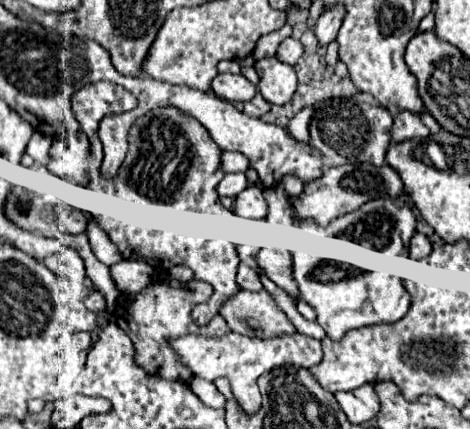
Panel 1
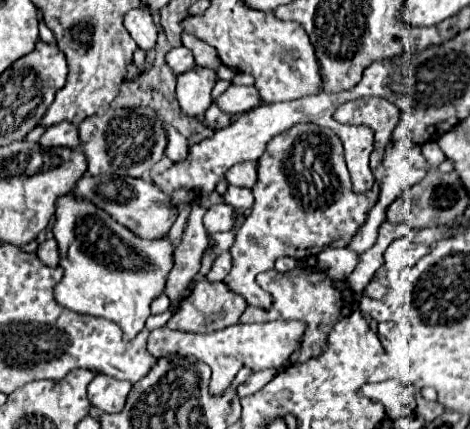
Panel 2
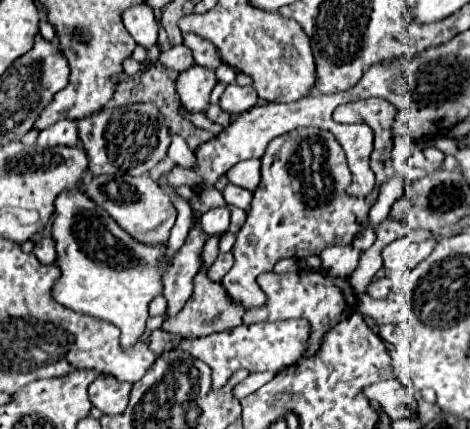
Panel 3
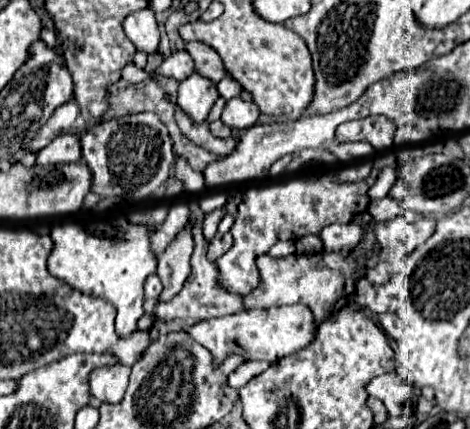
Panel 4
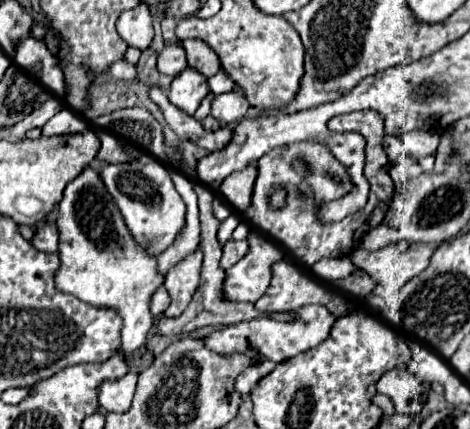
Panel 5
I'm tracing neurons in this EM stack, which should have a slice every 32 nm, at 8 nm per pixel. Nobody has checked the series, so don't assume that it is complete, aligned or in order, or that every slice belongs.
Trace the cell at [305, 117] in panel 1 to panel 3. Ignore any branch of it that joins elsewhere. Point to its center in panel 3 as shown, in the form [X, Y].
[179, 153]

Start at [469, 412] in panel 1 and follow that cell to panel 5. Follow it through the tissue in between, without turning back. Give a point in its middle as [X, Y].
[11, 396]

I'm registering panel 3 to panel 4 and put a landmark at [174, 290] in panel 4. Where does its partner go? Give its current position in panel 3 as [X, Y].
[177, 310]

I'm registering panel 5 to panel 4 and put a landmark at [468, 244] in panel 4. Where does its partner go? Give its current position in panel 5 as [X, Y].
[462, 274]

